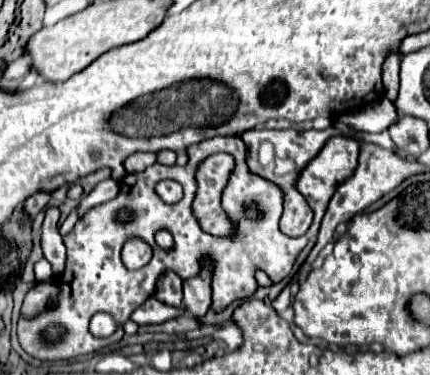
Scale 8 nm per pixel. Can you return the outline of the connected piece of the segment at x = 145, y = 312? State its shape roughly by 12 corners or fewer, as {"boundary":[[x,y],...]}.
{"boundary":[[154,296],[130,318],[137,324],[161,324],[185,314],[185,308],[161,304]]}

